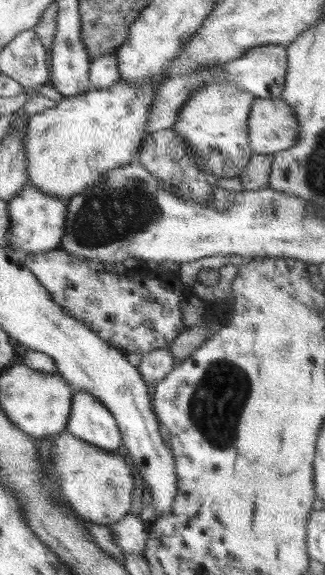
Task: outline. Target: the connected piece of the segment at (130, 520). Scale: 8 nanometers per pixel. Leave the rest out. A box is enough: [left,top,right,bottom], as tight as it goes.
[110,513,148,557]

